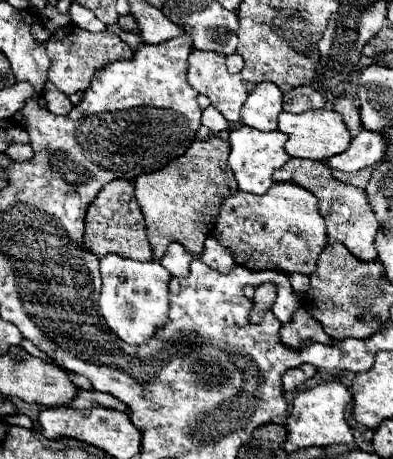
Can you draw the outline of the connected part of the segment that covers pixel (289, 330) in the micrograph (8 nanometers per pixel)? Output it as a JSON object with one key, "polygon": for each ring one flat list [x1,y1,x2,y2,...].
{"polygon":[[303,308,295,312,289,324,281,326,279,338,287,348,293,348,293,350,303,350,313,342,333,344,333,338,329,338,323,332,321,324,317,324,317,320,313,320,313,316,309,316,309,312,305,312]]}

